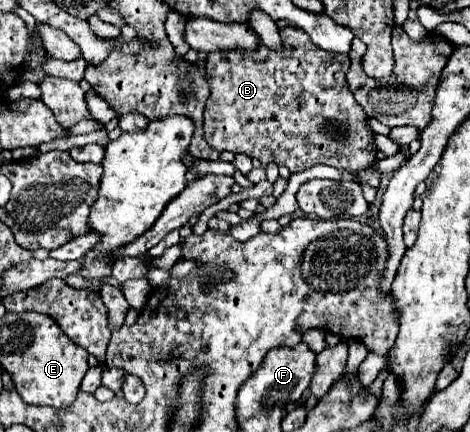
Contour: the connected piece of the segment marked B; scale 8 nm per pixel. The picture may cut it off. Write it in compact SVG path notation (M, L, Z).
M291 25L281 29L281 39L281 51L263 45L255 55L209 53L207 81L211 97L203 115L207 143L217 151L245 153L259 159L263 167L269 161L287 165L291 173L317 163L357 171L361 183L379 187L379 173L371 169L377 159L373 131L345 79L351 65L349 55L323 51L311 43L305 31Z

